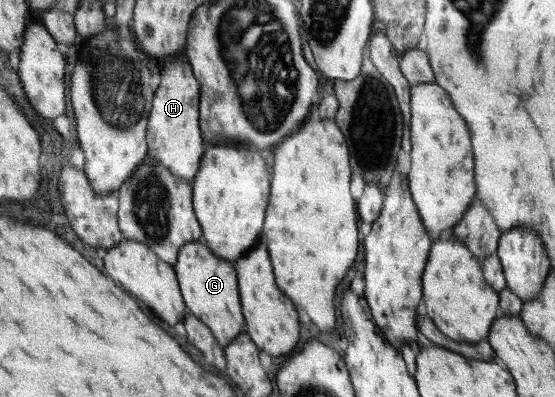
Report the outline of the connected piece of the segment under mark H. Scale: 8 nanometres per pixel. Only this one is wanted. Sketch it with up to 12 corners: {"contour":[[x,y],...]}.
{"contour":[[171,61],[154,91],[148,157],[192,184],[204,154],[200,86]]}

